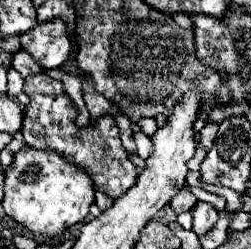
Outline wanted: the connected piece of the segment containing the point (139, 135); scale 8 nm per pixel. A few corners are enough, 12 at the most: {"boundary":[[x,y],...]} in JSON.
{"boundary":[[135,132],[137,154],[143,160],[153,152],[151,140],[143,132]]}

